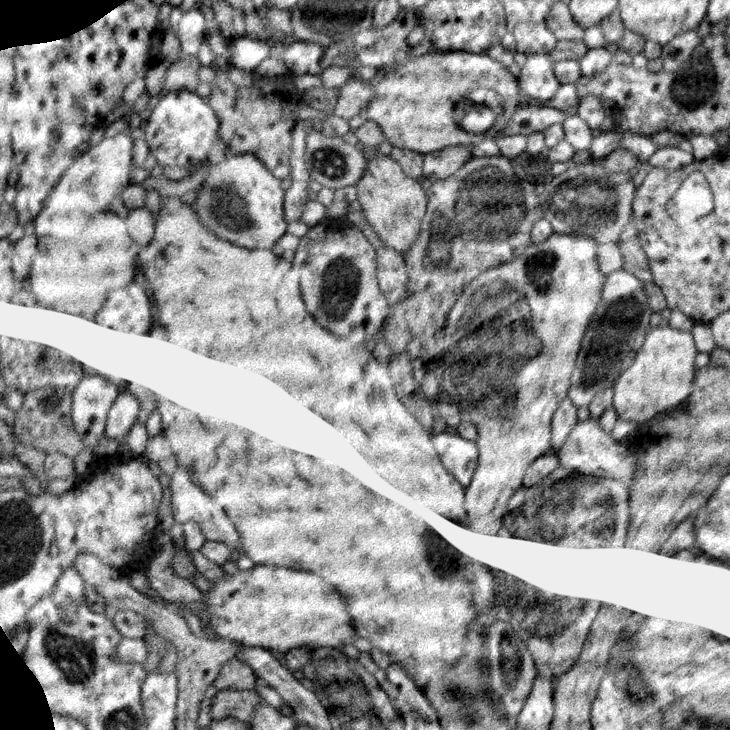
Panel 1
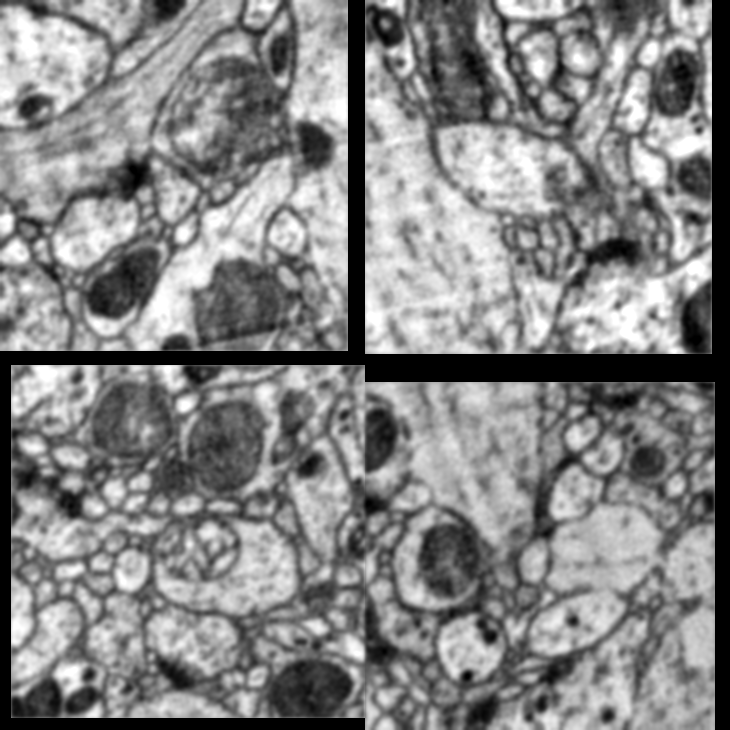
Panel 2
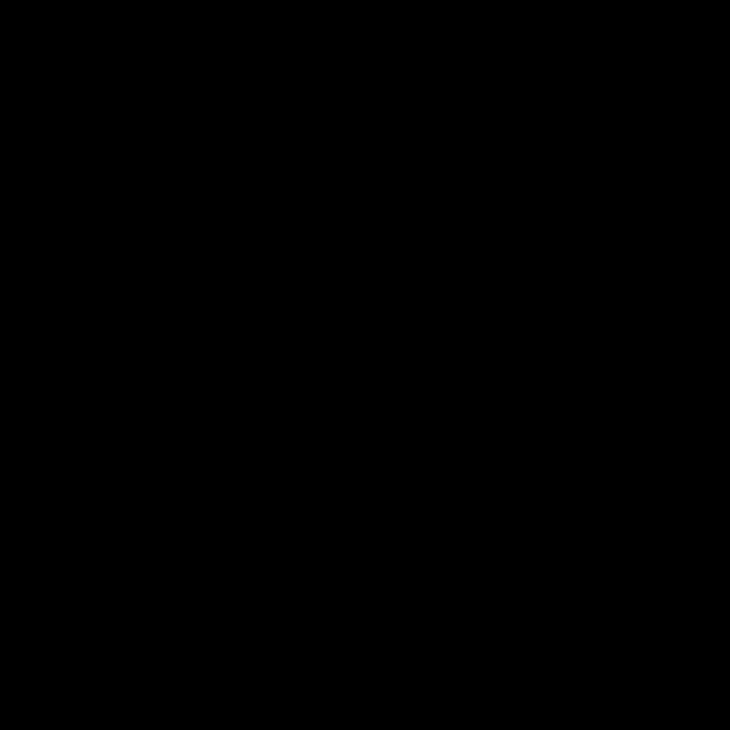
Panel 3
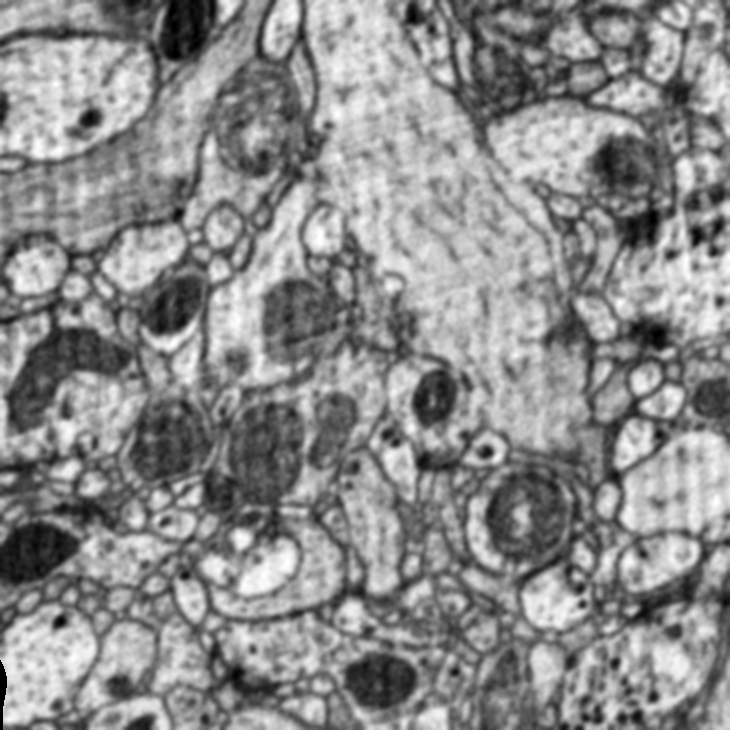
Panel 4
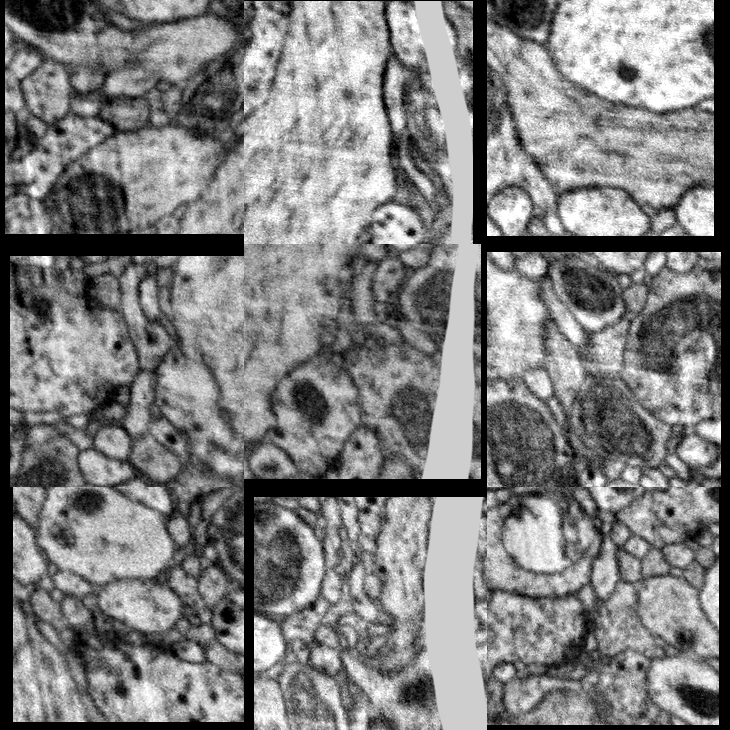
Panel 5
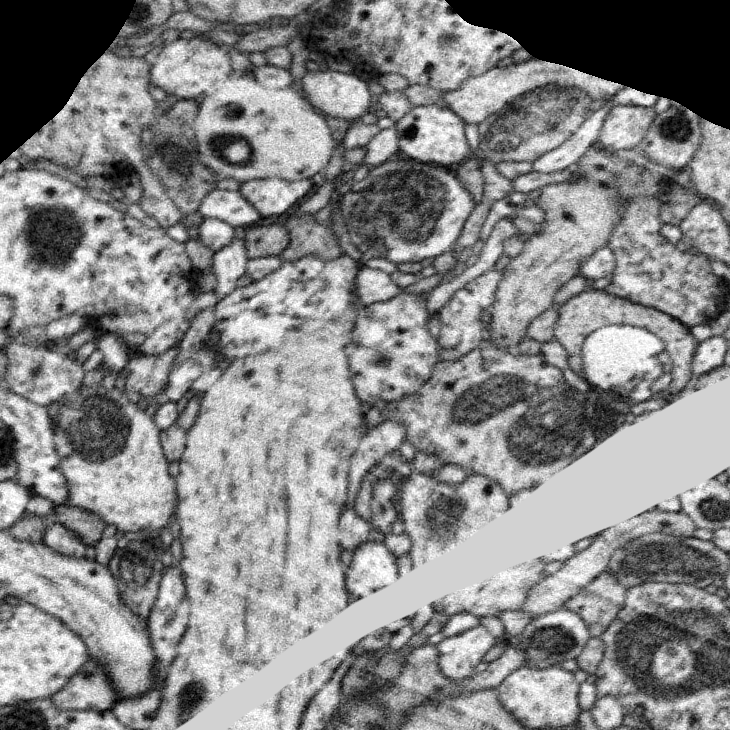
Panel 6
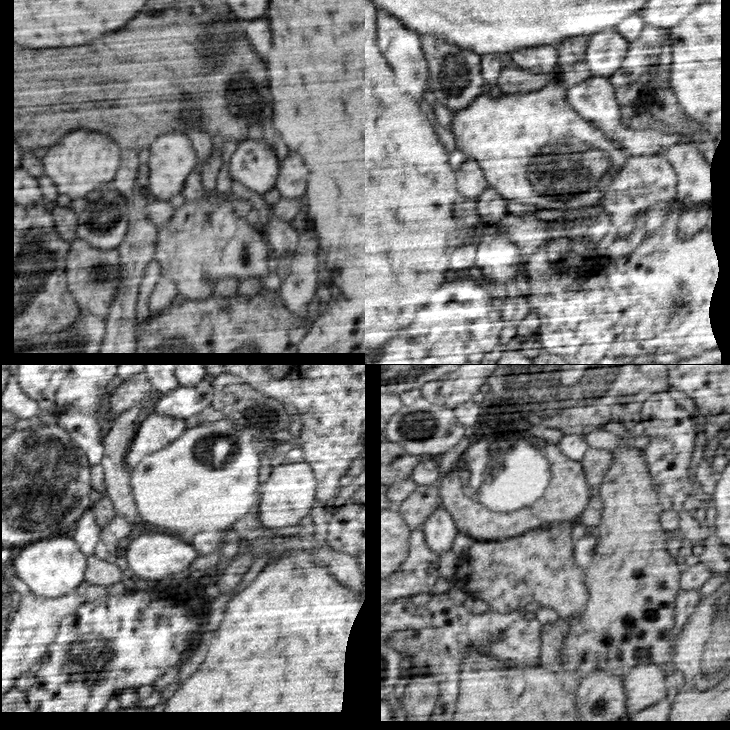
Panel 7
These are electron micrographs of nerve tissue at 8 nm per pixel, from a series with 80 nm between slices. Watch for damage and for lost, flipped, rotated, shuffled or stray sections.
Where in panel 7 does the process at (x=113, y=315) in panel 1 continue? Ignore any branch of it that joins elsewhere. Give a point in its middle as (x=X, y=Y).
(x=158, y=432)

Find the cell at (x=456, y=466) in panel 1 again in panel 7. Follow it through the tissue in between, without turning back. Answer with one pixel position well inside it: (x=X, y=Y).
(x=253, y=165)

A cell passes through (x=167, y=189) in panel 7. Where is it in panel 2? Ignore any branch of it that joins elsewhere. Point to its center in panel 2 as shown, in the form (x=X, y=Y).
(x=177, y=194)

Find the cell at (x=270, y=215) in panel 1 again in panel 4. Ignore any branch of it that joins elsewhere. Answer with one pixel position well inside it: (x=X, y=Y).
(x=521, y=518)

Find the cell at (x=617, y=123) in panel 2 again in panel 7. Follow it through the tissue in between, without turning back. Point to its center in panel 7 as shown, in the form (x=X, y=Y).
(x=607, y=50)

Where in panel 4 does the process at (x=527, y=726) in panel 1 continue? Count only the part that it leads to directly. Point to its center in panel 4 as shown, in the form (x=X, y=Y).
(x=283, y=28)

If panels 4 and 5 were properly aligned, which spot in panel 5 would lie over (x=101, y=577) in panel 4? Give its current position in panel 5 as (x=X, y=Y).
(x=690, y=528)

